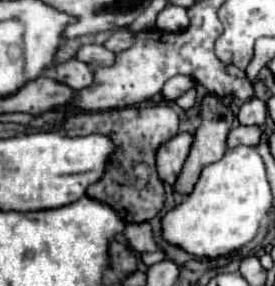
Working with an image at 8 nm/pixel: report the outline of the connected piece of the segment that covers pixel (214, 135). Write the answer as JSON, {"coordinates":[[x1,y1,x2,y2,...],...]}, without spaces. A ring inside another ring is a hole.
{"coordinates":[[207,93,207,95,203,97,199,117,201,117,201,125,193,131,193,145,191,145,191,149,189,149,187,161,185,161,183,169,181,169,181,175,179,175,177,181,175,181,175,191,177,191,177,193,183,193,183,195,187,195,187,193,195,187,195,183,197,183,197,179,199,179,199,173,201,173,201,169,203,169,205,165,215,163,215,161,219,161,219,159,225,155,225,151,227,151,227,147,225,147,225,137,227,137,227,133,229,133,229,129,231,129,231,123,233,123,233,119,235,119,231,107,225,105,221,99,217,99,217,97,211,95,211,93]]}

